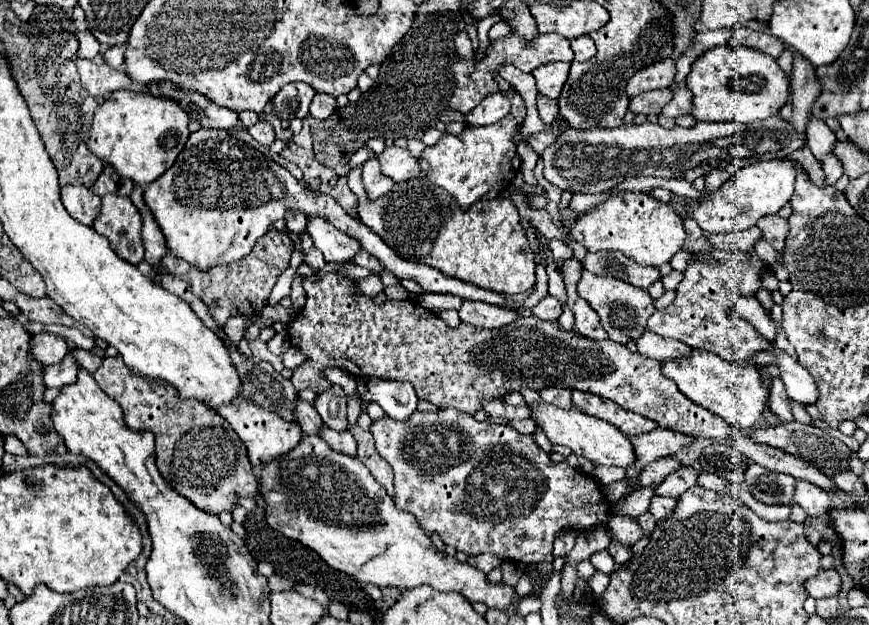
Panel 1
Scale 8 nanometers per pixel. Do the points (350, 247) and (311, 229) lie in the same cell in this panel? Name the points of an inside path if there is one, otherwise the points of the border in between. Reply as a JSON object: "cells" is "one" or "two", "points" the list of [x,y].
{"cells":"one","points":[[333,247]]}

